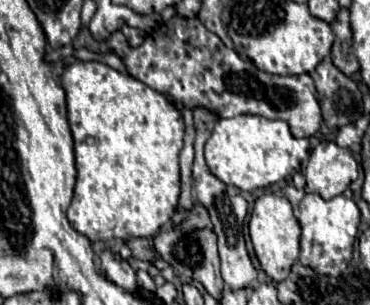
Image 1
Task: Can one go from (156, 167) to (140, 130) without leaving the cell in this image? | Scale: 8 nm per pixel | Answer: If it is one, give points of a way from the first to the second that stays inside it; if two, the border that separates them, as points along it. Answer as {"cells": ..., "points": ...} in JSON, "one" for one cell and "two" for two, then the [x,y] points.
{"cells":"one","points":[[150,148]]}

